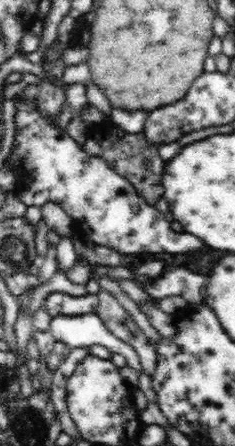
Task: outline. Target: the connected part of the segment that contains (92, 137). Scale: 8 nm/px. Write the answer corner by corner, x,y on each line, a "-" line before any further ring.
110,119
102,120
102,122
87,127
87,139
83,144
85,151
92,156
101,156
108,161
109,165
118,175
126,177
129,183
135,188
135,191
144,200
150,204
156,204
162,198
162,186
160,186
160,178
162,178
162,170
166,170
166,162
158,155
158,146
150,144
148,137
143,133
124,132
119,126
116,126

